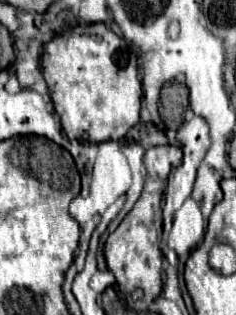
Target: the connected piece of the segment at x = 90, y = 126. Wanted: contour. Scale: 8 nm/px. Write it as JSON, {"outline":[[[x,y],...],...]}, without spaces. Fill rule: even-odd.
{"outline":[[[103,23],[87,29],[75,27],[53,37],[43,45],[41,65],[55,113],[61,117],[61,127],[69,139],[79,143],[119,141],[137,125],[141,109],[137,59],[131,45]]]}

